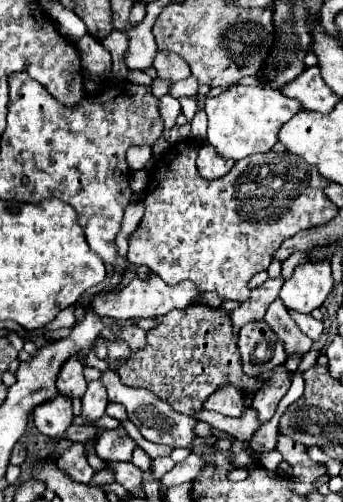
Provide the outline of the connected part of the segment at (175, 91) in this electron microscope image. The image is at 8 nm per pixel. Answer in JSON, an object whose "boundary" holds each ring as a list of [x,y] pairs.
{"boundary":[[[190,77],[180,80],[173,84],[170,89],[170,94],[178,99],[180,97],[196,97],[198,95],[199,84],[196,77]]]}

